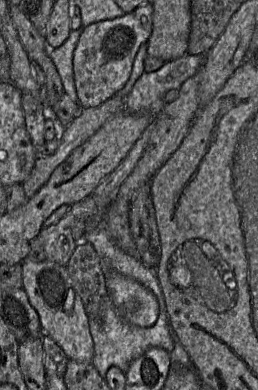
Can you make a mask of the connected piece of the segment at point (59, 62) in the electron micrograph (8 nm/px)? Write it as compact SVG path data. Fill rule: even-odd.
M82 29L71 30L69 37L60 47L49 49L48 52L60 75L65 93L74 101L78 99L73 74L73 54Z

